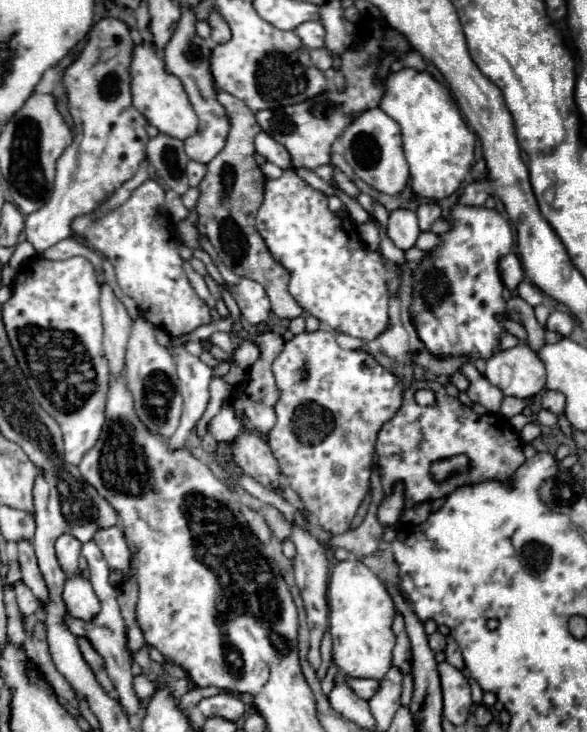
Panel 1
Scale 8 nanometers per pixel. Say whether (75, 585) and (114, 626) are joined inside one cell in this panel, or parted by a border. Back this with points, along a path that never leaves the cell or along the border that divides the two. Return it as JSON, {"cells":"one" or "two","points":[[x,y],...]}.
{"cells":"two","points":[[67,613],[70,613],[74,618],[85,621],[93,620],[100,613],[100,601],[97,599],[92,583],[90,582],[90,579],[87,576]]}

